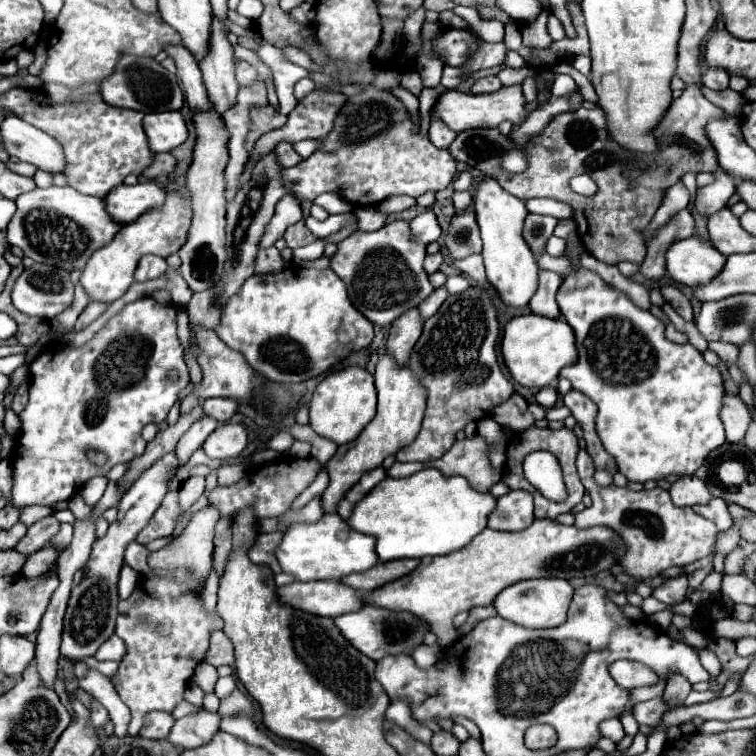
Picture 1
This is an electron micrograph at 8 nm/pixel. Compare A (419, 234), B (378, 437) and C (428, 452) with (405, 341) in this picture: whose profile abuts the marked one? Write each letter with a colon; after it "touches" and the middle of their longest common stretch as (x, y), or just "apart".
A: apart
B: touches (394, 360)
C: touches (415, 342)

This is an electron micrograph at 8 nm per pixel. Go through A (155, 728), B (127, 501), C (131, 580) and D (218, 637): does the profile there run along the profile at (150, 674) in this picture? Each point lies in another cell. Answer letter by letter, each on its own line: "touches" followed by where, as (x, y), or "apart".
A: touches (148, 713)
B: touches (116, 617)
C: touches (137, 584)
D: touches (209, 642)

